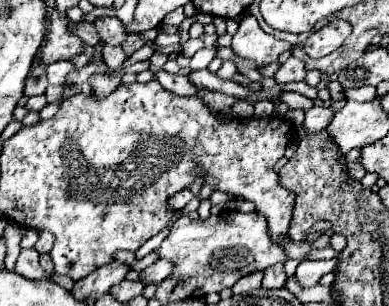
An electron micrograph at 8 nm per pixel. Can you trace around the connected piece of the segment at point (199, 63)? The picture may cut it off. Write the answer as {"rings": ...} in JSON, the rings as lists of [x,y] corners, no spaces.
{"rings":[[[204,46],[202,50],[198,50],[198,52],[192,56],[190,68],[192,68],[192,70],[208,68],[208,64],[216,58],[216,52],[218,52],[218,46]]]}

